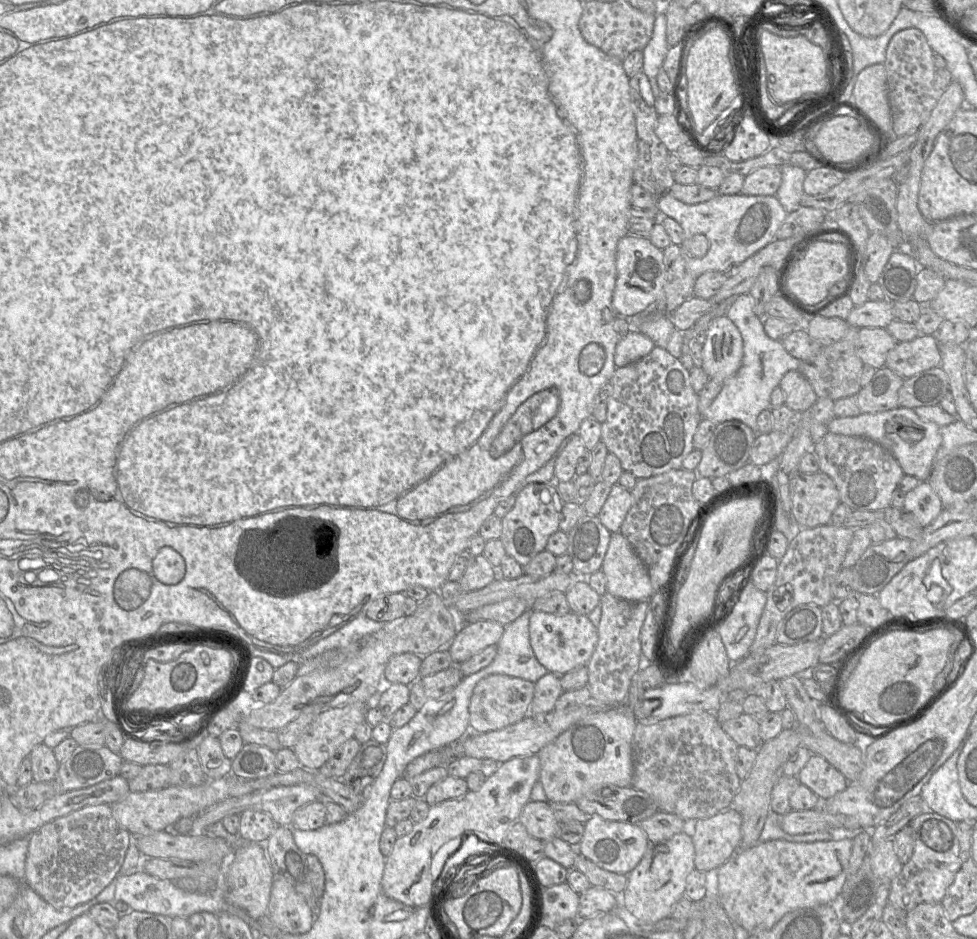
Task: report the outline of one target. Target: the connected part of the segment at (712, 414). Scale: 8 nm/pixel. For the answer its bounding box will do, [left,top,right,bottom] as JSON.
[703,293,802,434]

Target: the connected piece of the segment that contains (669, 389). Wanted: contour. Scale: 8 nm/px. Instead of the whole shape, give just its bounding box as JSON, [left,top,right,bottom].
[601,346,702,479]

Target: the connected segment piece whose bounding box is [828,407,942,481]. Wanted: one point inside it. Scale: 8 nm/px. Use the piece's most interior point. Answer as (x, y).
(913, 442)

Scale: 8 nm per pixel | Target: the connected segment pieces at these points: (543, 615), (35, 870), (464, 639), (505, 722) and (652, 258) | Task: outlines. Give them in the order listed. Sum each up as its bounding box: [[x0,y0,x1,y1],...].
[[529,611,598,675],[25,805,134,909],[449,620,505,664],[469,674,535,733],[612,235,665,317]]

